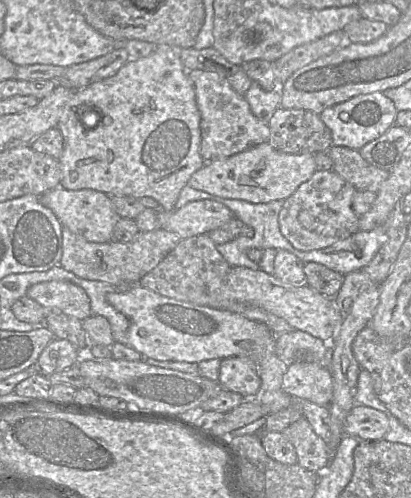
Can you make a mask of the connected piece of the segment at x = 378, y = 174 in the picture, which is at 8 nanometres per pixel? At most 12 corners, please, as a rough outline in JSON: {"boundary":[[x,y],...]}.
{"boundary":[[332,145],[332,170],[356,190],[377,193],[390,171],[358,150]]}

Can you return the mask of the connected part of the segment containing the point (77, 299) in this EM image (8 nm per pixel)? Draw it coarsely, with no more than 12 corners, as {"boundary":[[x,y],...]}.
{"boundary":[[69,281],[34,284],[26,295],[80,321],[92,315],[85,290]]}

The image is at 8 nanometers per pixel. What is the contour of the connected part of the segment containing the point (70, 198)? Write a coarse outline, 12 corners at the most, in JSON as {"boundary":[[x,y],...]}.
{"boundary":[[58,186],[39,196],[63,227],[97,243],[120,217],[109,195]]}

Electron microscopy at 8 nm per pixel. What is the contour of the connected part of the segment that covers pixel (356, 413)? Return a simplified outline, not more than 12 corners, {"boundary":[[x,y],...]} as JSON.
{"boundary":[[355,404],[344,435],[383,439],[389,421],[381,411]]}

